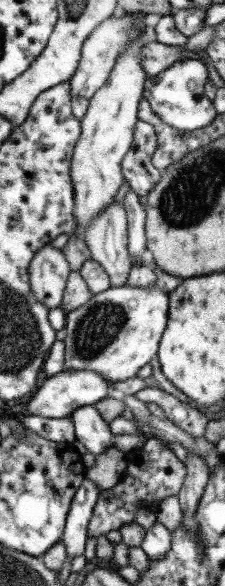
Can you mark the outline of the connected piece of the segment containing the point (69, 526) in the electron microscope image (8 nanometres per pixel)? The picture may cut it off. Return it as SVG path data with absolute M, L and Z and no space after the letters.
M83 478L77 490L75 490L75 494L73 494L69 510L67 510L65 516L62 538L60 539L69 560L83 554L85 541L88 539L86 536L87 524L91 518L99 492L95 482Z

